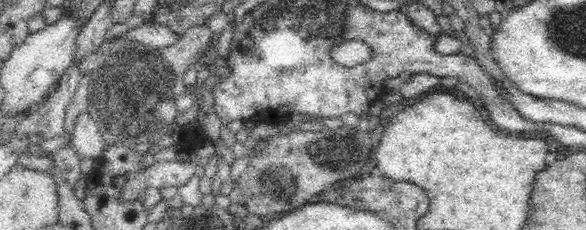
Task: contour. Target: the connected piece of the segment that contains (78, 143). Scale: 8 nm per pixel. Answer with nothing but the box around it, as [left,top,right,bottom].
[71,109,106,159]

